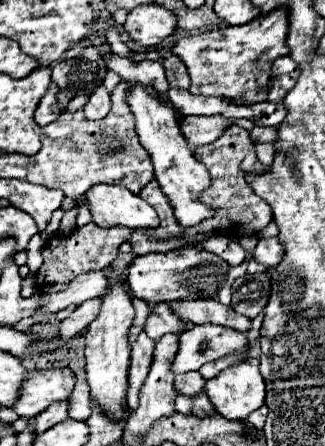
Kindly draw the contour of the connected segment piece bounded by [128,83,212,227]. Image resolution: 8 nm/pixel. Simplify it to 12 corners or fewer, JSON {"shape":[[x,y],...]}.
{"shape":[[130,83],[136,133],[184,227],[212,209],[198,201],[210,175],[176,111]]}

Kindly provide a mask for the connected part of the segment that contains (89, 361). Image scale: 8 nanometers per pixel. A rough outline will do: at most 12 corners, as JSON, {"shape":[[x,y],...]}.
{"shape":[[112,275],[84,337],[90,399],[124,417],[134,307]]}

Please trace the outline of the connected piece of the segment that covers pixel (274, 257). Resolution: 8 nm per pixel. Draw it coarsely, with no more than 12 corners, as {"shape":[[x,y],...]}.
{"shape":[[276,237],[260,239],[254,261],[276,267],[282,261],[282,245]]}

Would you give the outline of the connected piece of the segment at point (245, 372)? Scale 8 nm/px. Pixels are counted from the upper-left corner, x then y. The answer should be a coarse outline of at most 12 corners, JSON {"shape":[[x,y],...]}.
{"shape":[[246,359],[204,387],[216,411],[246,419],[264,403],[258,359]]}

